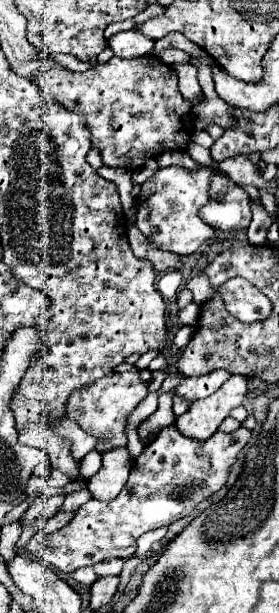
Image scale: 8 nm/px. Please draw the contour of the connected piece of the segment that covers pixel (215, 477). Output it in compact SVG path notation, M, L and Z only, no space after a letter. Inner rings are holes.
M175 426L163 428L143 454L135 460L131 476L121 494L113 502L89 500L83 504L75 518L53 534L37 532L29 540L29 554L47 568L73 574L77 568L93 566L107 558L129 558L137 550L137 538L149 530L169 526L179 518L189 516L199 502L225 486L229 468L237 454L249 442L251 432L239 426L235 432L215 432L209 440L197 442L179 434Z

